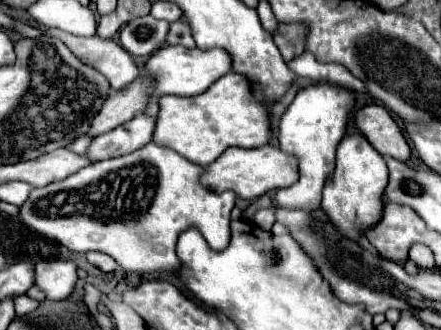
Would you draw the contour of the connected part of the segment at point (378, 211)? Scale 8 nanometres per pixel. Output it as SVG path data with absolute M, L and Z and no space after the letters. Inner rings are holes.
M362 133L346 135L336 147L336 167L326 181L322 195L322 209L330 221L352 241L364 233L370 225L376 225L382 215L382 193L388 183L388 167L384 157L368 143Z

